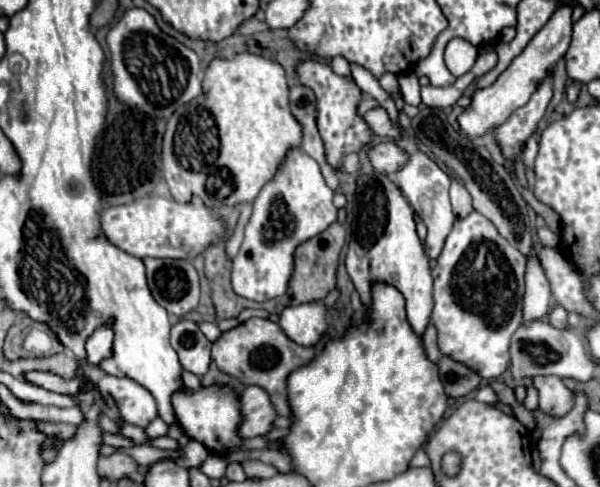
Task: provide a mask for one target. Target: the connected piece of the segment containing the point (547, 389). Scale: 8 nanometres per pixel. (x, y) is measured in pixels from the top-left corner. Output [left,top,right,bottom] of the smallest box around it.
[532,376,572,416]

